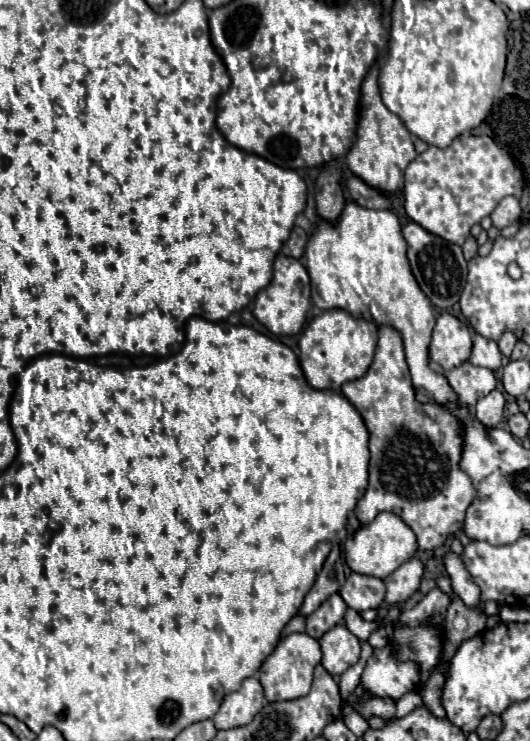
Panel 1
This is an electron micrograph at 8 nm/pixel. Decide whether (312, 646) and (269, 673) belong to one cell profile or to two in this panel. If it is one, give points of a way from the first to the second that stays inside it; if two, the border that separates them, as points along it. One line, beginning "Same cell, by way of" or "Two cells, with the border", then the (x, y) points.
Same cell, by way of (295, 650), (291, 659)

